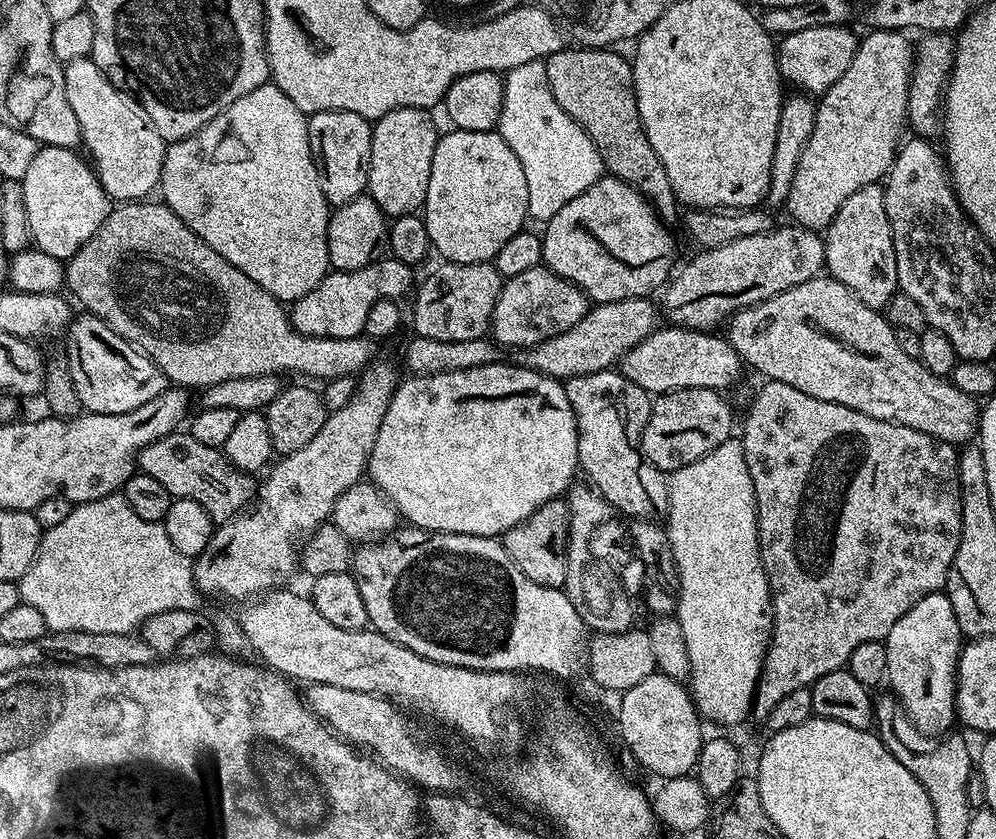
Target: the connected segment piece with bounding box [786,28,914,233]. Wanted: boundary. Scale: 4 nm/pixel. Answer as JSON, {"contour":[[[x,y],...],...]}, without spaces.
{"contour":[[[877,28],[869,31],[869,36],[859,41],[856,45],[856,53],[850,62],[850,67],[846,70],[846,74],[842,74],[842,78],[838,78],[838,82],[834,82],[834,86],[830,86],[830,90],[826,90],[816,104],[816,117],[814,118],[814,128],[810,130],[810,136],[806,142],[806,146],[802,150],[802,158],[798,158],[798,170],[794,170],[794,182],[790,182],[790,194],[786,211],[793,216],[795,223],[802,228],[810,228],[814,232],[823,233],[830,226],[830,222],[834,218],[834,214],[838,214],[838,210],[842,206],[842,202],[846,202],[846,198],[850,198],[850,194],[854,194],[854,190],[858,190],[862,186],[870,186],[871,184],[880,184],[888,175],[888,171],[892,168],[892,160],[896,157],[897,151],[902,144],[902,137],[905,135],[906,125],[908,123],[907,114],[907,98],[908,88],[911,86],[911,76],[914,57],[914,44],[908,41],[903,31],[893,30],[890,28]]]}

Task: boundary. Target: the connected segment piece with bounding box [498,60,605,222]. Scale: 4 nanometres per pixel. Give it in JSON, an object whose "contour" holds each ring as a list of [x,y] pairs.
{"contour":[[[543,60],[514,66],[514,70],[504,76],[498,131],[506,146],[514,150],[518,162],[522,162],[526,187],[530,190],[528,215],[533,221],[547,222],[554,218],[566,202],[578,198],[582,190],[590,190],[590,186],[597,184],[605,175],[602,158],[579,119],[558,106],[558,98],[554,98],[546,78]]]}

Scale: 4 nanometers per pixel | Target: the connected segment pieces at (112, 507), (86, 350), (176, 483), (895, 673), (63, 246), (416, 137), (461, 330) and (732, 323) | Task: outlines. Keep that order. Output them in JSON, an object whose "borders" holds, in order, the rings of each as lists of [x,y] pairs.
{"borders":[[[[122,494],[103,496],[72,507],[59,526],[41,535],[40,549],[26,574],[18,582],[20,599],[34,606],[46,621],[49,633],[85,632],[86,634],[135,633],[154,614],[166,610],[193,610],[202,600],[192,573],[193,561],[178,554],[166,535],[163,523],[146,522],[130,510]]],[[[80,314],[73,319],[66,333],[66,351],[70,378],[74,378],[74,390],[78,390],[81,409],[98,414],[126,414],[162,394],[166,387],[163,374],[145,352],[122,338],[102,318],[91,314]]],[[[188,430],[171,432],[146,446],[140,452],[138,468],[166,486],[175,499],[190,498],[198,502],[198,506],[202,506],[214,522],[233,520],[251,505],[258,491],[257,481],[249,473],[235,468],[221,449],[198,442],[198,438],[194,438]]],[[[943,591],[922,598],[898,622],[894,622],[894,630],[890,630],[888,639],[883,641],[886,650],[886,684],[892,688],[905,714],[929,734],[944,734],[953,723],[957,723],[956,714],[956,664],[960,660],[962,633],[958,626],[958,618],[954,618],[954,606],[950,606],[950,598]]],[[[41,147],[22,181],[32,244],[61,262],[67,262],[83,244],[94,238],[98,226],[106,222],[114,207],[91,163],[80,154],[70,148]]],[[[423,108],[390,110],[372,124],[367,195],[384,211],[385,217],[410,216],[424,207],[426,186],[430,186],[430,162],[438,139],[436,124]]],[[[495,263],[437,265],[424,285],[415,289],[411,331],[417,336],[438,338],[438,342],[470,342],[470,338],[487,337],[502,283]]],[[[821,274],[814,277],[813,280],[807,280],[790,290],[786,290],[782,294],[763,300],[761,304],[751,304],[750,307],[743,308],[727,321],[727,328],[726,339],[732,345],[732,349],[736,351],[747,367],[749,364],[750,367],[757,368],[762,374],[761,377],[786,382],[786,386],[794,386],[794,390],[802,390],[802,394],[810,394],[822,402],[834,402],[846,406],[850,410],[858,410],[870,418],[892,420],[895,424],[910,426],[914,430],[930,434],[935,440],[941,440],[953,446],[963,446],[977,435],[980,426],[980,408],[978,407],[977,397],[966,394],[961,388],[955,388],[947,379],[935,376],[933,372],[926,370],[926,366],[919,360],[910,358],[910,354],[906,354],[898,346],[896,329],[888,323],[887,319],[877,309],[866,306],[866,302],[862,302],[849,288],[842,286],[842,282],[831,279],[827,275]]]]}

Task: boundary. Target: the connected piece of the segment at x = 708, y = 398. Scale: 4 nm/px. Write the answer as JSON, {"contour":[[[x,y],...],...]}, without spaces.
{"contour":[[[683,388],[673,392],[661,392],[652,400],[650,418],[642,430],[640,448],[644,456],[659,472],[671,474],[682,466],[690,466],[690,462],[698,462],[710,450],[722,446],[733,435],[732,408],[723,400],[721,393],[714,388]]]}

